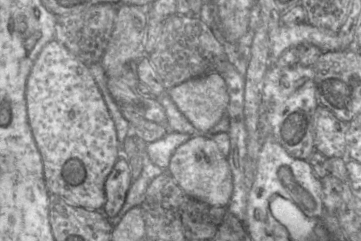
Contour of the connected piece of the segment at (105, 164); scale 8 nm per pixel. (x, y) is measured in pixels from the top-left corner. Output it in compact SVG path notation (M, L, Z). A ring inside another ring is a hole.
M53 39L49 41L38 53L34 59L30 70L28 72L25 84L25 99L26 99L26 111L27 111L27 121L29 123L31 133L36 144L36 148L39 153L43 183L47 191L48 199L48 220L49 220L49 196L58 196L66 200L67 202L81 207L90 211L101 211L106 202L105 196L105 182L112 171L117 159L120 156L125 156L122 154L122 149L117 138L117 132L115 128L114 121L109 113L107 105L103 99L103 96L90 72L89 66L81 61L77 56L72 54L62 43L58 40Z

